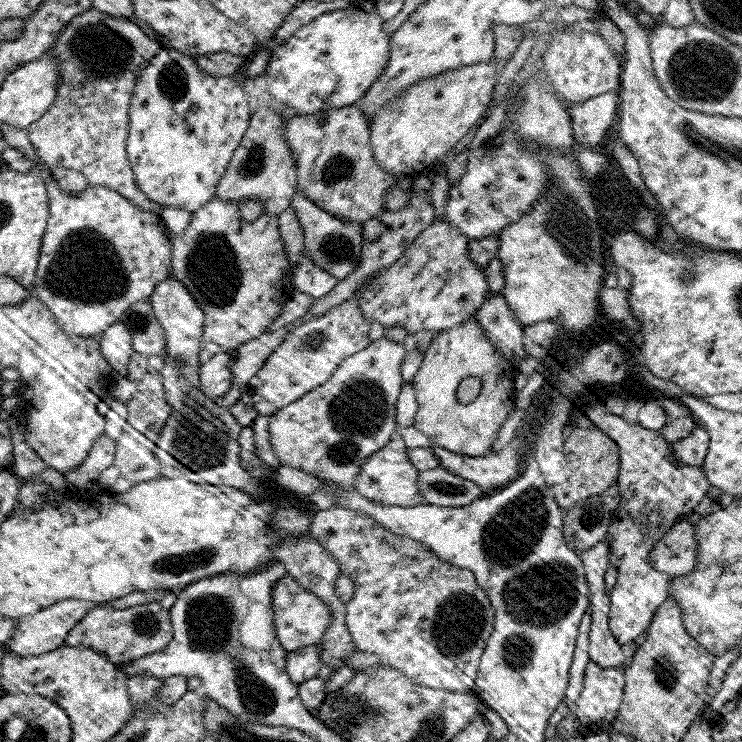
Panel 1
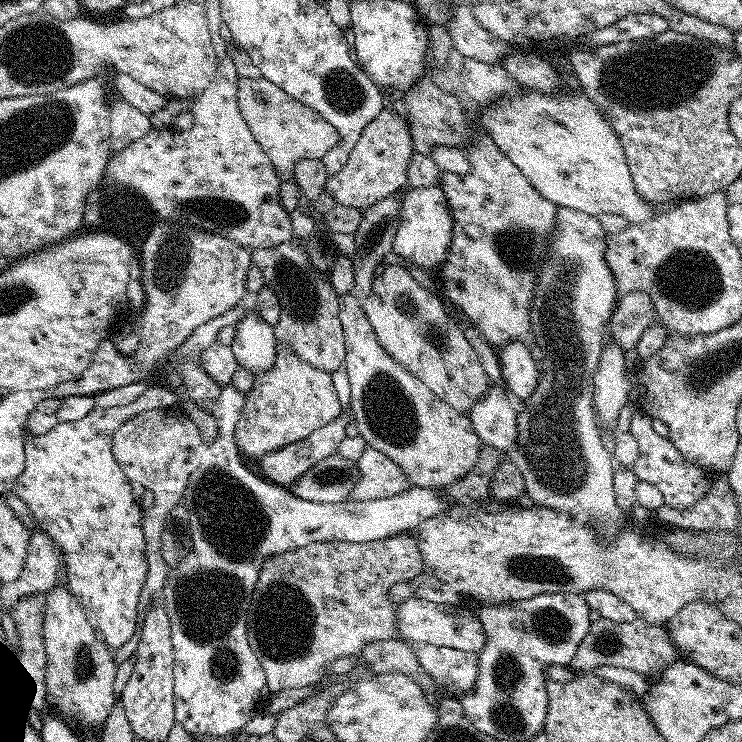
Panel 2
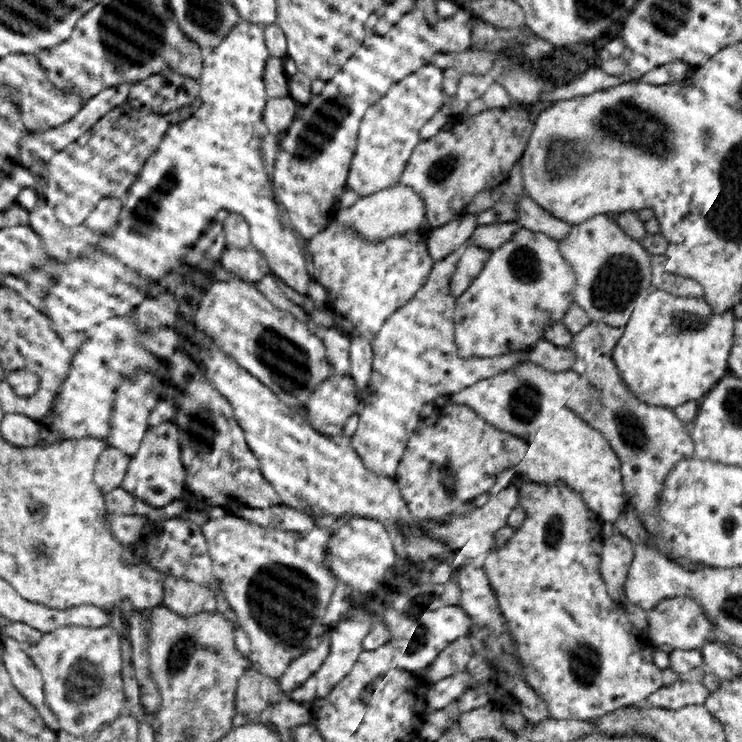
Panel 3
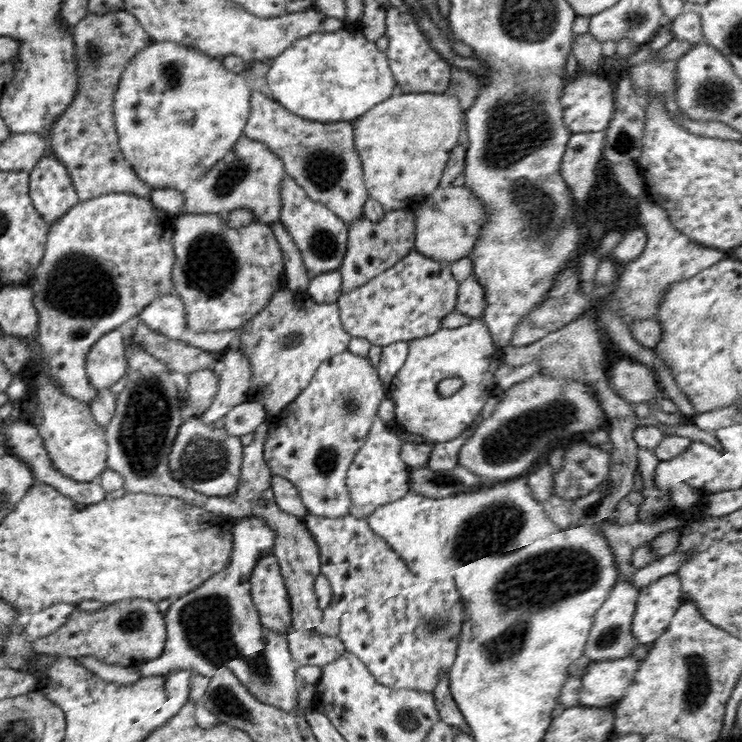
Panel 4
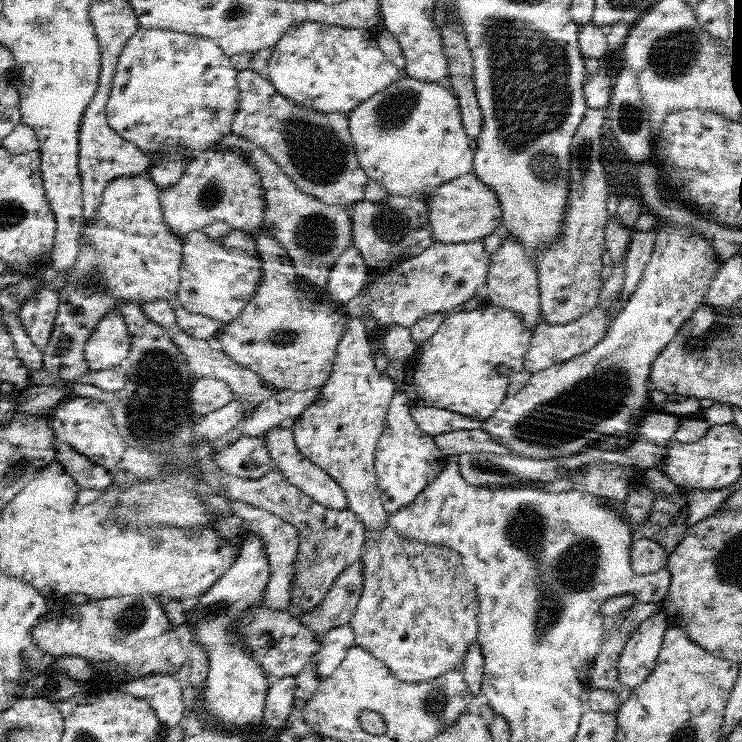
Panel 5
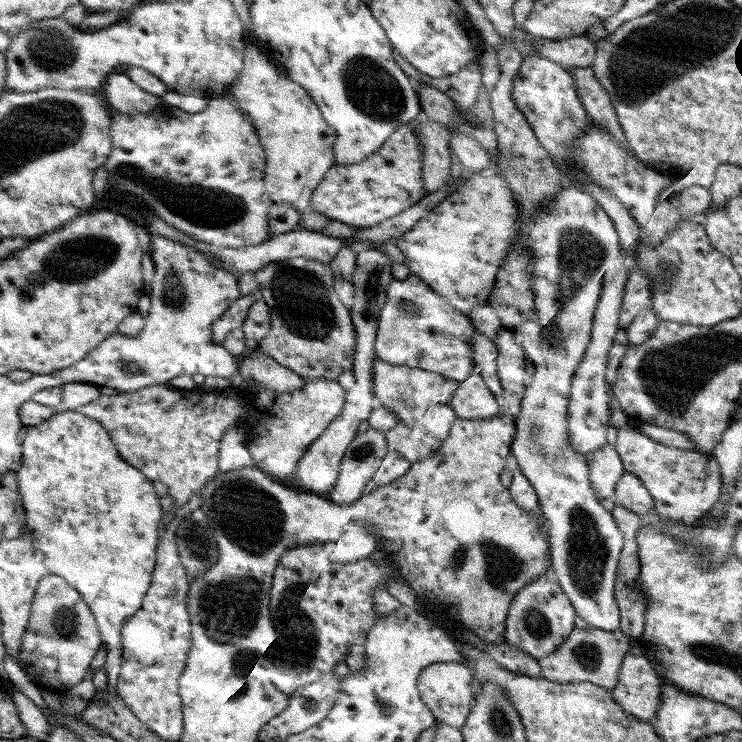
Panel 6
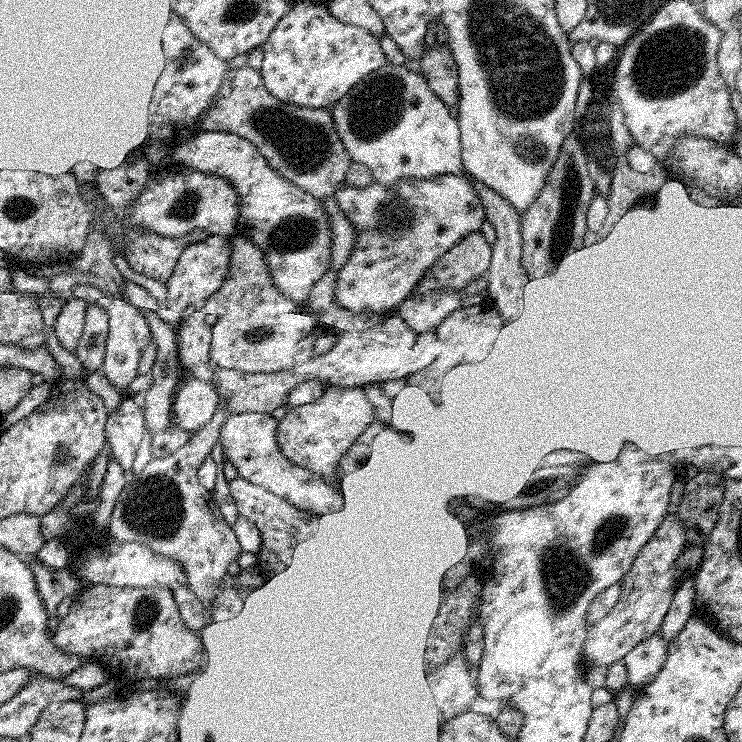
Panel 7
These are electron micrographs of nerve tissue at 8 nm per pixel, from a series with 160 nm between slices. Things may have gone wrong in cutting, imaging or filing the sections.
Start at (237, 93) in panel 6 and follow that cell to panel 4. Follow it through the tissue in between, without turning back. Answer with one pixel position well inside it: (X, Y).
(404, 147)

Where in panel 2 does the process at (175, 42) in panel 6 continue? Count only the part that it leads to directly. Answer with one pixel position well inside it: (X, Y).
(172, 53)

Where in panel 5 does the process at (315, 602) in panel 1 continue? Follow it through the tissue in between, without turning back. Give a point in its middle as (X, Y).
(282, 543)

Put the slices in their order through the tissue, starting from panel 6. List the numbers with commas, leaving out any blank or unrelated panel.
6, 2, 1, 4, 5, 7, 3

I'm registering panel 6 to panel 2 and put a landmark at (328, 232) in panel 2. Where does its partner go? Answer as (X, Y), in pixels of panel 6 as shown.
(337, 240)

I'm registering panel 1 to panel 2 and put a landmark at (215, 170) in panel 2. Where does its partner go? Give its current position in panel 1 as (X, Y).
(532, 164)

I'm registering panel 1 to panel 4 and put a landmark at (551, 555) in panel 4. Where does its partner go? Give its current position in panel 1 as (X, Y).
(551, 561)

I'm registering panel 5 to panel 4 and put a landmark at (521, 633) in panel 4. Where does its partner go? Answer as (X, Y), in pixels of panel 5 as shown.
(543, 636)

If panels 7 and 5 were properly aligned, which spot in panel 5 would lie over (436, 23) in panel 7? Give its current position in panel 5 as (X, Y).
(455, 43)

